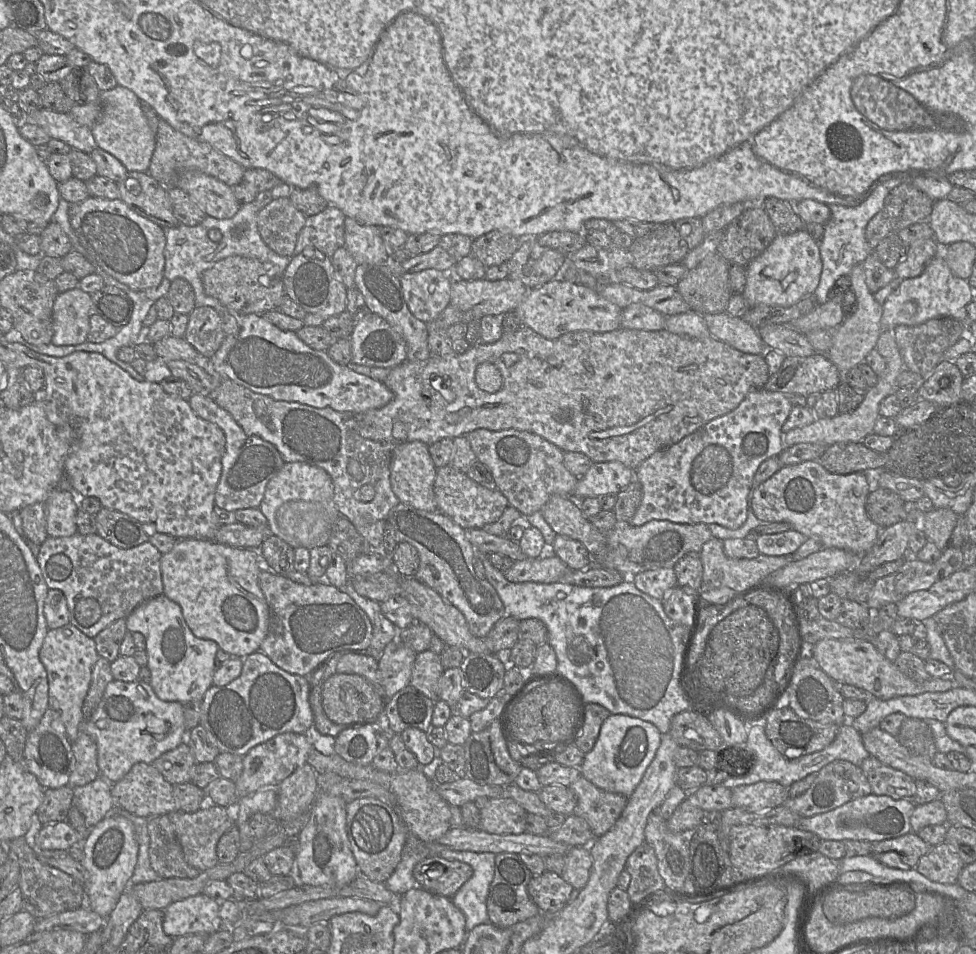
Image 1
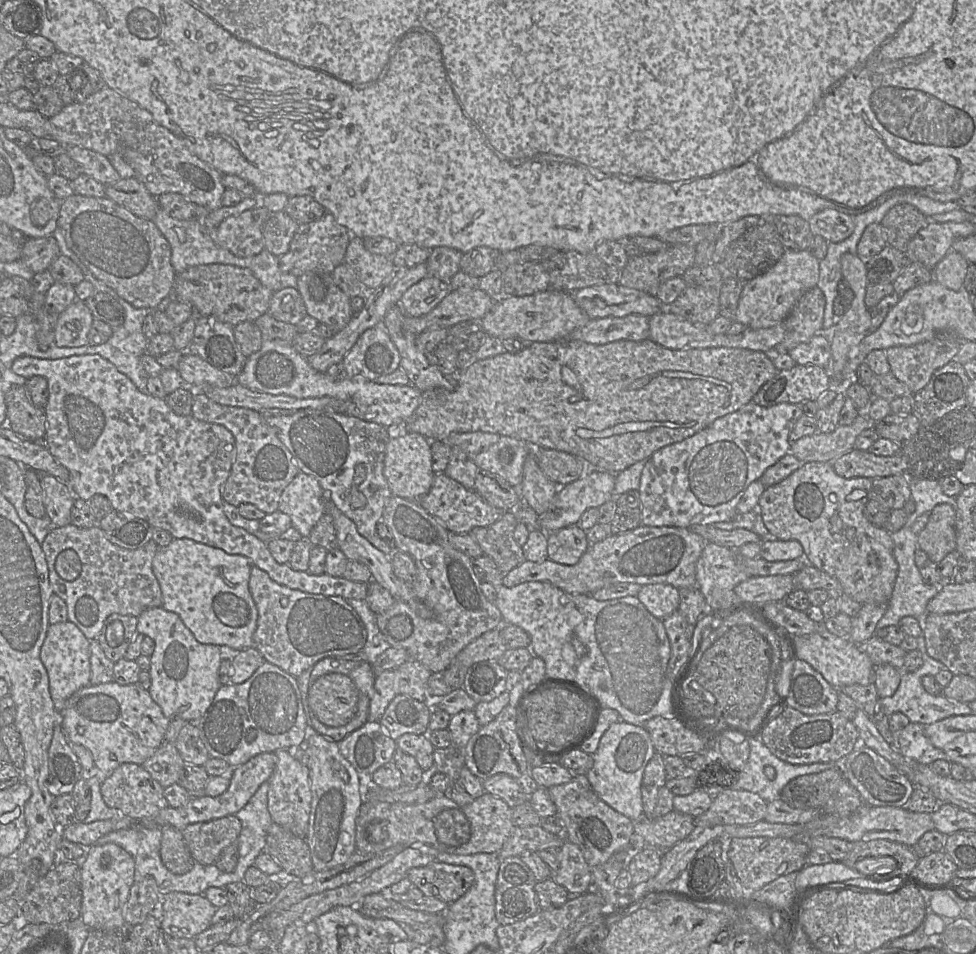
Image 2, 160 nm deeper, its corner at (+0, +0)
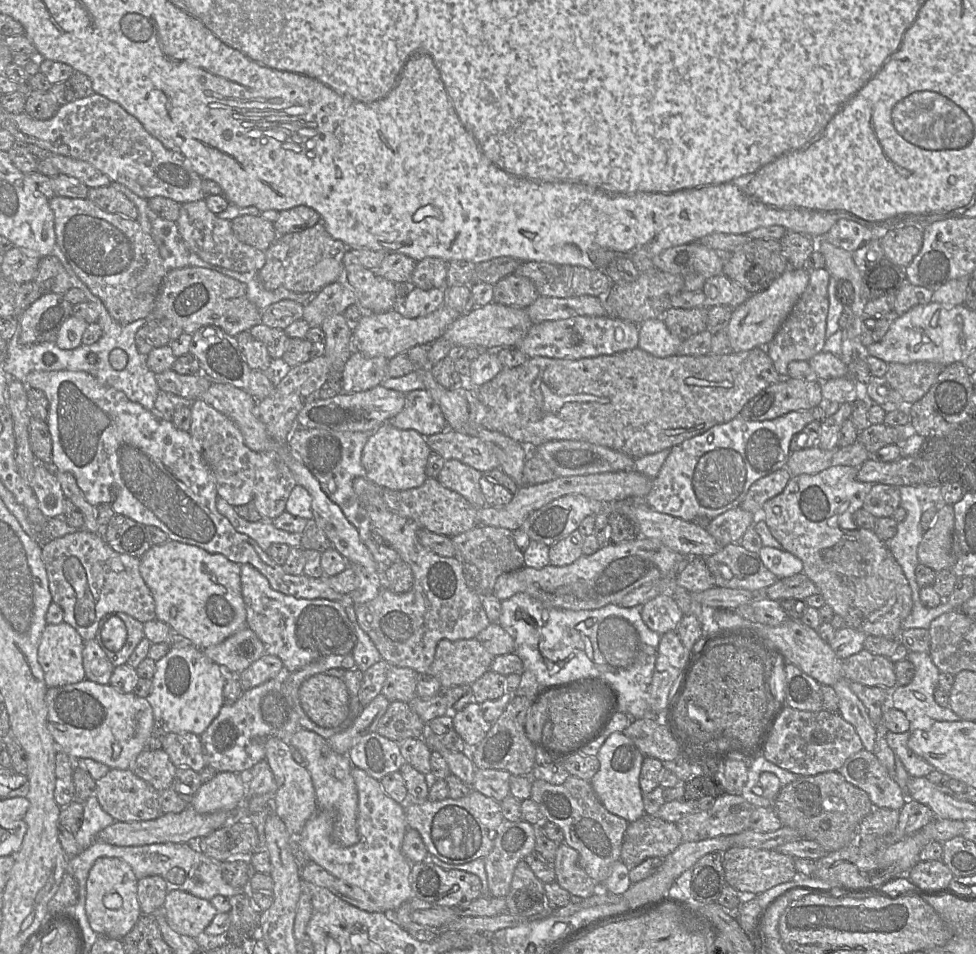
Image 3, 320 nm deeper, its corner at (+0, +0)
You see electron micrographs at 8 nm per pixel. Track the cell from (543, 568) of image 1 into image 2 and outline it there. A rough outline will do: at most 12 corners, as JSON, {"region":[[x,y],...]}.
{"region":[[643,526],[589,546],[578,563],[525,560],[506,587],[548,582],[591,595],[621,584],[697,586],[707,543]]}

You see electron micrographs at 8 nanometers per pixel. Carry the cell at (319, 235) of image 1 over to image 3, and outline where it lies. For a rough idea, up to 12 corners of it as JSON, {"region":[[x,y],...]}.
{"region":[[323,223],[279,235],[259,278],[318,293],[343,280],[348,246]]}

